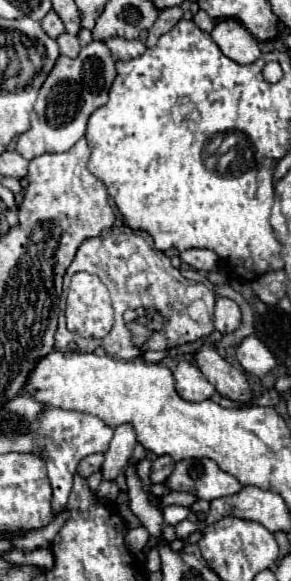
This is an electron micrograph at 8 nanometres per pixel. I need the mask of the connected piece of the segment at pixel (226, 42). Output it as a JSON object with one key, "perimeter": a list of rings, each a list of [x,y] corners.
{"perimeter":[[[233,18],[217,22],[211,30],[211,38],[227,58],[239,64],[251,64],[261,56],[257,40]]]}

